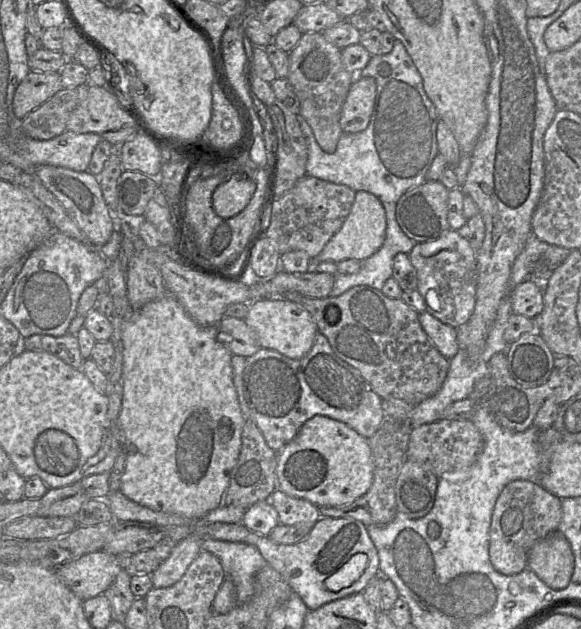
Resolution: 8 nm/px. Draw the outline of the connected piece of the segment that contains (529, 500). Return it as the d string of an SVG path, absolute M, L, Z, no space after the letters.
M527 480L508 483L496 500L489 531L489 558L494 569L504 575L518 574L526 569L531 547L558 530L561 519L561 499L540 484Z

